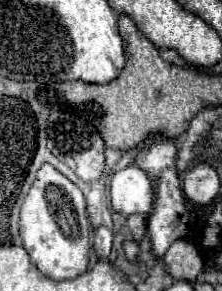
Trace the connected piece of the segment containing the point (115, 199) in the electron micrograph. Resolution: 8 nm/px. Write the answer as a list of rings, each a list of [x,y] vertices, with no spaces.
[[[138,166],[118,170],[110,178],[112,208],[118,214],[130,216],[136,212],[150,212],[152,208],[152,180]]]

